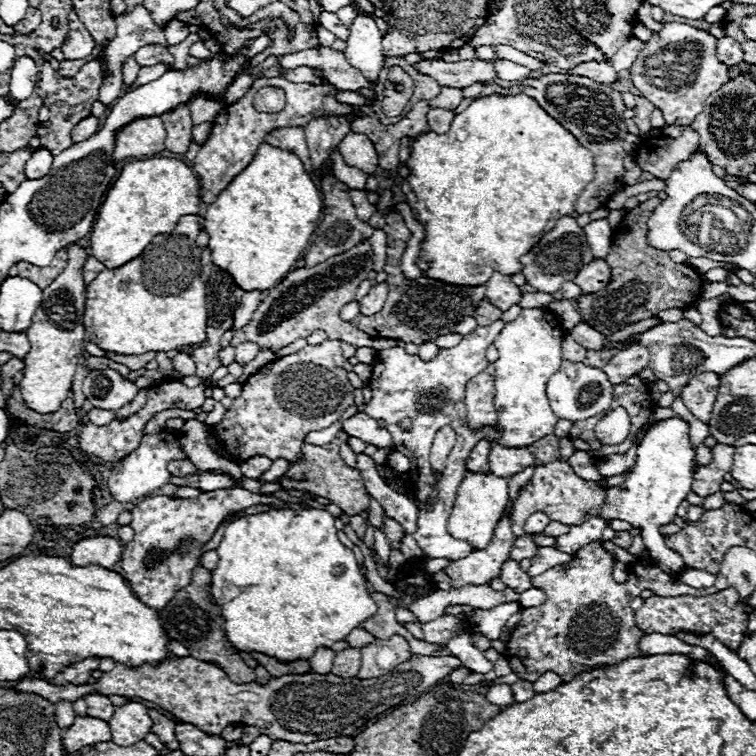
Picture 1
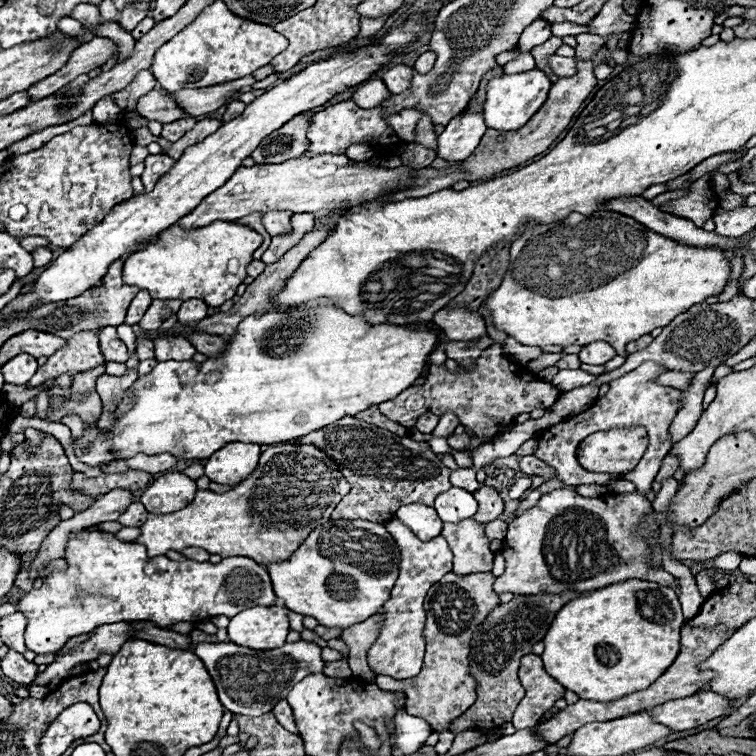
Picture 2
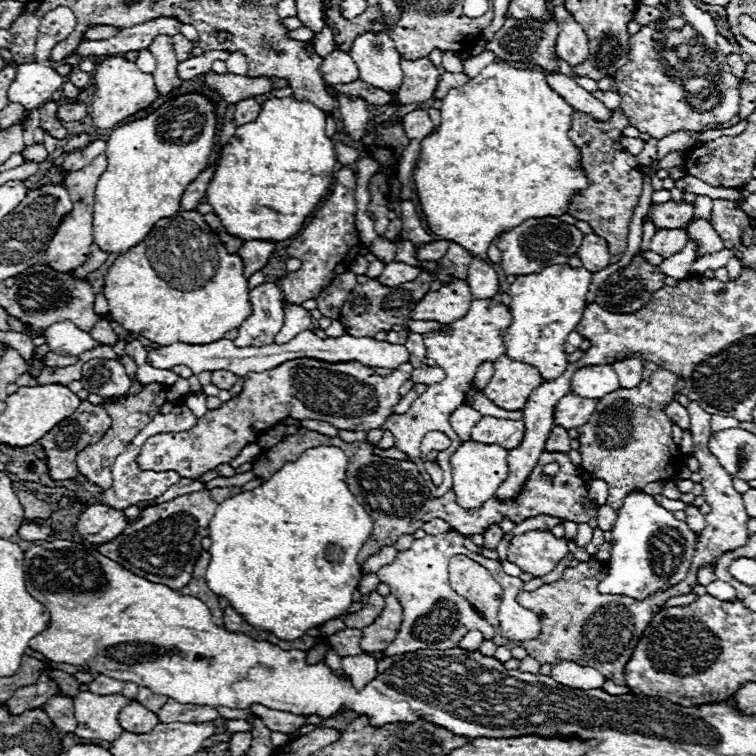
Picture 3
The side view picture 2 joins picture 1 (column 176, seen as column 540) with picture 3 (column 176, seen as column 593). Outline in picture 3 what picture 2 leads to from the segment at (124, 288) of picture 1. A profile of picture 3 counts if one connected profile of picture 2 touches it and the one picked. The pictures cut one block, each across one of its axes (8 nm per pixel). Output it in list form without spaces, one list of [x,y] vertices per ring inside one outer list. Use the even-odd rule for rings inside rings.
[[[196,210],[190,212],[178,212],[176,216],[170,218],[162,218],[156,222],[156,226],[152,228],[152,232],[146,236],[146,240],[142,240],[140,244],[136,244],[134,248],[130,248],[128,252],[124,252],[122,256],[116,258],[116,262],[110,266],[108,274],[104,276],[104,296],[108,300],[108,312],[112,316],[112,320],[116,320],[124,330],[140,334],[144,338],[148,338],[150,342],[156,342],[160,346],[168,346],[174,342],[184,342],[184,344],[210,344],[216,342],[220,338],[224,338],[226,332],[230,332],[232,328],[238,328],[250,314],[250,302],[248,302],[248,280],[244,278],[244,264],[242,258],[238,254],[228,254],[224,244],[220,242],[220,238],[212,232],[212,228],[204,222],[202,214],[198,214]]]

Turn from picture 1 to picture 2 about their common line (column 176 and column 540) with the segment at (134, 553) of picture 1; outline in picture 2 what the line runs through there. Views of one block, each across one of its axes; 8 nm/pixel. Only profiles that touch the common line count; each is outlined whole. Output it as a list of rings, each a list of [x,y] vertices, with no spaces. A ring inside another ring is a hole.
[[[552,490],[544,494],[536,506],[524,510],[508,524],[508,534],[502,546],[506,572],[496,578],[494,592],[584,592],[628,578],[670,586],[674,576],[662,568],[648,568],[646,558],[650,548],[634,534],[634,526],[650,510],[650,500],[638,490],[598,498],[584,498],[572,490]]]

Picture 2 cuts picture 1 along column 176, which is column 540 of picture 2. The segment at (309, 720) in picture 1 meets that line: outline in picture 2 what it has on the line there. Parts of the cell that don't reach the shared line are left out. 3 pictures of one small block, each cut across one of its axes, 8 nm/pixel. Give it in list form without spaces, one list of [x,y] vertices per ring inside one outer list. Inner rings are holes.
[[[528,654],[524,656],[520,670],[518,670],[520,682],[526,688],[526,696],[522,698],[522,702],[518,704],[518,708],[514,710],[514,718],[512,724],[516,730],[526,730],[532,728],[540,722],[540,718],[566,694],[566,688],[556,684],[556,680],[552,680],[544,666],[540,656],[536,654]]]

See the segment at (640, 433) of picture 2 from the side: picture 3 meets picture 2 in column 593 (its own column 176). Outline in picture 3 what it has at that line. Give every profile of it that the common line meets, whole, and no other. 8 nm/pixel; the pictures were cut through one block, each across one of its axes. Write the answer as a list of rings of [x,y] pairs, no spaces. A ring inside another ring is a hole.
[[[296,358],[266,372],[250,372],[244,376],[242,392],[220,408],[208,410],[192,430],[148,438],[140,448],[138,466],[144,470],[176,470],[182,478],[198,478],[220,464],[230,464],[244,446],[258,442],[266,430],[286,418],[324,420],[338,430],[368,432],[380,428],[394,404],[400,402],[398,388],[410,380],[412,372],[410,364],[400,364],[390,376],[378,376],[364,364],[328,364],[314,358]]]

